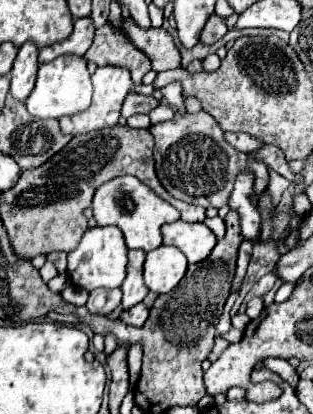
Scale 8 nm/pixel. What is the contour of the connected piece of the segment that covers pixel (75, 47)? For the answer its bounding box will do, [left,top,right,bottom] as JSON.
[39,18,93,62]

